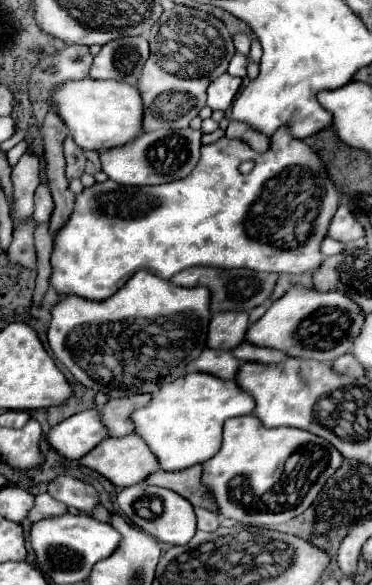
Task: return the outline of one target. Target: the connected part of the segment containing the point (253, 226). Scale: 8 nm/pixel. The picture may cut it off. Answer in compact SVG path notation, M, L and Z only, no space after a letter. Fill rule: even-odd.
M288 126L270 136L270 148L266 152L256 152L242 140L222 136L202 146L198 166L182 180L140 188L106 180L92 188L84 188L84 192L76 196L68 226L54 238L50 284L58 294L104 300L138 270L148 270L164 280L170 280L176 272L190 266L250 268L254 272L276 274L316 272L324 262L320 244L328 236L328 226L338 206L340 190L332 182L328 168L314 148L290 134ZM248 160L254 166L250 172L242 174L240 164Z

